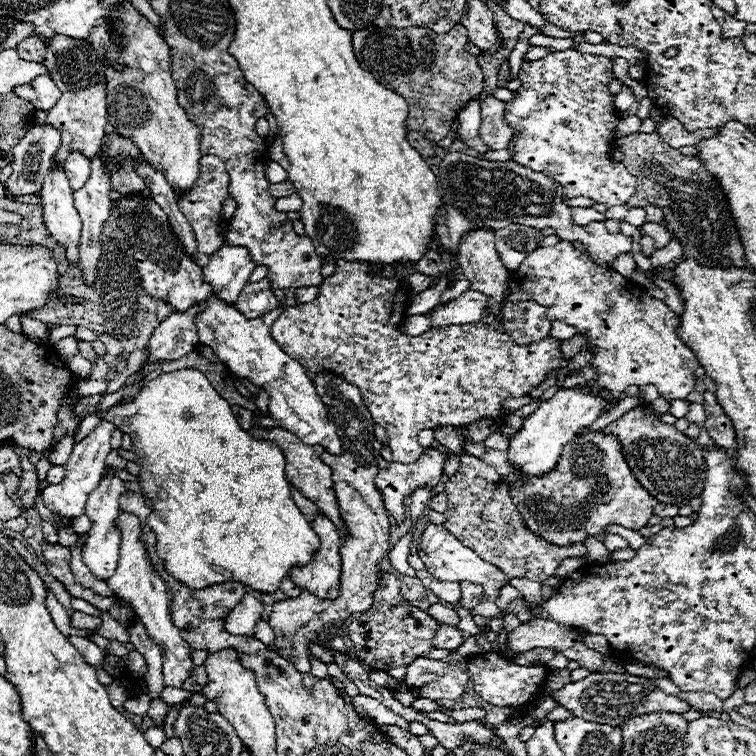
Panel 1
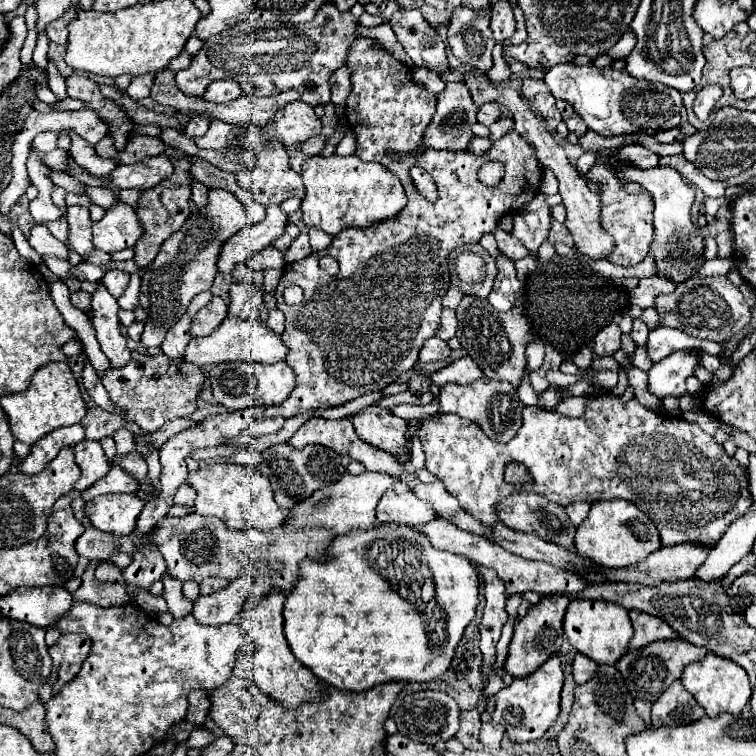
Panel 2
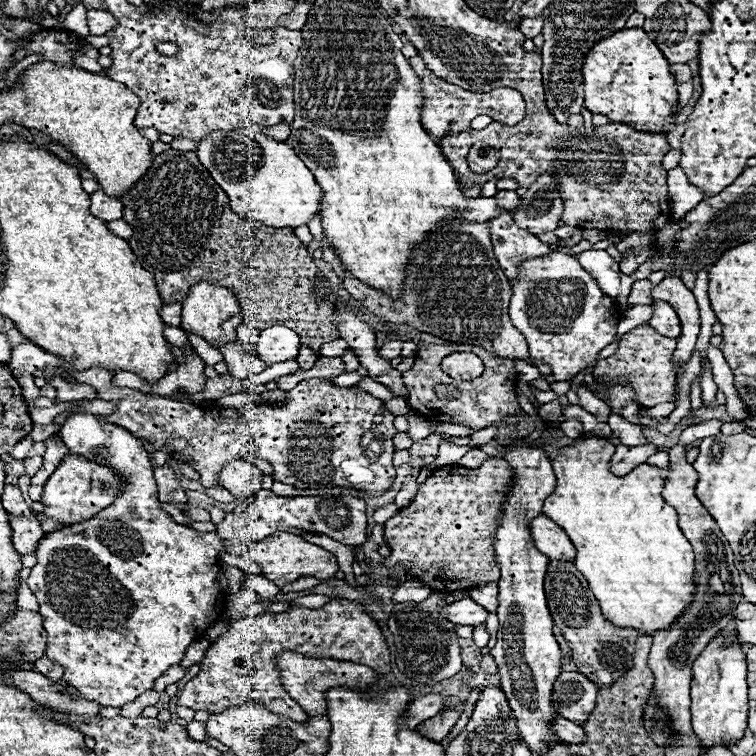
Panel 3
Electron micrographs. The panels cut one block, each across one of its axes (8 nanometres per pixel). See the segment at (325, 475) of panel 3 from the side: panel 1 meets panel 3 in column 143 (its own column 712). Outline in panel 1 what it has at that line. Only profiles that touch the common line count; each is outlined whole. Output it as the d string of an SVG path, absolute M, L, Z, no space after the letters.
M704 392L704 410L706 410L706 422L704 428L708 430L710 438L716 446L734 448L736 446L736 432L732 420L726 416L722 406L716 402L714 392Z

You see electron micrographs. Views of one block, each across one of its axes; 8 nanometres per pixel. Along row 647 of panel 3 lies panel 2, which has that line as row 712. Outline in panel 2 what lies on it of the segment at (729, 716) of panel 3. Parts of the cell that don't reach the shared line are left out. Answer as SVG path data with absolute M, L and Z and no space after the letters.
M708 652L708 656L704 660L698 660L696 664L684 668L684 674L680 680L682 680L684 688L698 700L698 704L712 718L720 716L724 712L738 716L748 706L750 696L752 696L752 686L750 686L748 674L738 664L732 664L732 660L724 660L722 656L712 656L712 652Z

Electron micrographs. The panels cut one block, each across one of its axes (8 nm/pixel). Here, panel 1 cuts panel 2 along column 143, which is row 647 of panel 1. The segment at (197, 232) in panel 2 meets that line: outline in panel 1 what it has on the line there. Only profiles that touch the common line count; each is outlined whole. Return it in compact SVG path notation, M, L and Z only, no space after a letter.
M318 372L312 376L312 382L324 398L324 406L328 406L328 418L332 418L340 440L342 440L342 454L334 456L330 452L322 452L320 458L332 466L332 482L340 506L340 516L344 526L348 526L346 538L342 538L342 548L340 548L340 558L342 558L342 568L340 568L340 596L334 600L320 600L318 596L310 594L308 590L302 590L298 598L288 598L272 606L272 614L268 624L276 632L274 640L274 650L288 658L300 672L310 672L310 660L306 656L308 644L306 642L316 642L320 646L328 644L334 650L346 650L344 646L344 630L342 624L348 616L354 612L366 612L372 604L372 594L378 586L378 564L382 558L388 556L390 552L390 542L388 542L388 532L390 532L390 522L388 522L388 512L384 508L384 498L380 490L374 484L374 476L378 474L378 458L382 452L382 444L374 436L374 422L372 414L366 410L360 390L352 384L348 384L342 376L334 372Z

